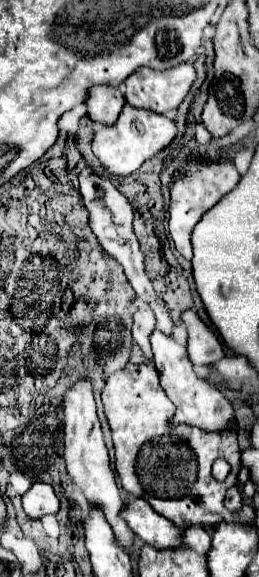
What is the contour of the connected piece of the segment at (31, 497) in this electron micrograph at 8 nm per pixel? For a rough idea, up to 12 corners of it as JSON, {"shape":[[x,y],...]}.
{"shape":[[37,481],[23,495],[31,519],[59,511],[51,485]]}

